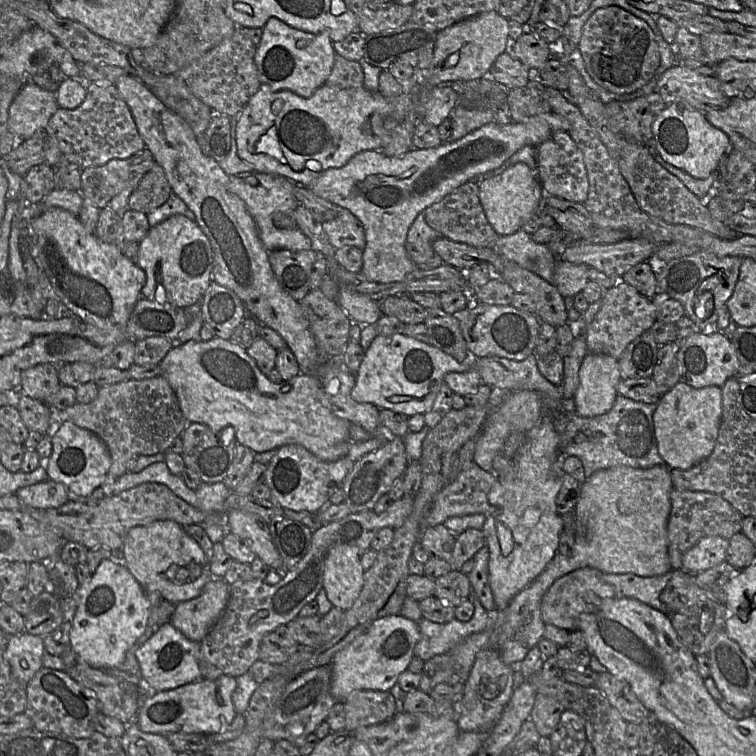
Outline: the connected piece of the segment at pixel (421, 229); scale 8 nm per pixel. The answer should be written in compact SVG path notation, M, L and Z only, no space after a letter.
M420 213L411 224L406 239L407 254L416 266L436 268L444 264L432 247L434 240L439 237L442 235L431 228L424 214Z

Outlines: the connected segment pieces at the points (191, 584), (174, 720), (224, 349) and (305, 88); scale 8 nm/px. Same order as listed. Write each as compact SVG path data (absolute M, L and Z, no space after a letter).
M172 520L131 528L121 553L122 562L148 594L159 594L175 604L197 598L212 579L210 562L201 547Z
M221 675L216 679L199 680L175 689L150 692L137 712L138 727L149 733L166 735L175 732L213 734L227 730L237 713L232 696L236 677Z
M217 336L208 341L191 340L173 347L160 362L160 367L160 376L165 377L170 386L172 387L177 397L181 412L185 419L188 421L188 423L196 422L205 424L215 432L223 432L226 428L232 428L234 430L235 441L241 445L250 448L255 453L265 452L275 448L279 449L284 445L299 444L319 459L331 462L346 456L349 451L349 447L351 444L349 428L352 423L346 419L336 416L332 412L331 404L329 401L329 395L327 395L324 391L320 376L318 375L318 370L314 371L313 373L301 373L288 381L282 382L280 384L275 384L271 382L265 374L261 372L255 360L248 355L247 350L245 348L234 343L230 339L218 338Z
M271 17L263 27L261 41L256 47L255 65L261 84L269 84L275 91L289 90L307 98L325 84L335 57L333 42L327 32L304 32Z

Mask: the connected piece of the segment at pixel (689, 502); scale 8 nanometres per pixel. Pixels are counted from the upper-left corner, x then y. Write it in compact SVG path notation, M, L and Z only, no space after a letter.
M674 488L670 493L671 510L667 523L668 555L673 570L681 570L684 554L700 539L720 536L729 540L741 532L743 516L729 502L717 494Z

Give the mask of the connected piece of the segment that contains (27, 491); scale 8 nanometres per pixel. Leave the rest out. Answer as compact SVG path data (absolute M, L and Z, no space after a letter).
M53 480L23 487L16 492L16 496L29 506L43 509L59 508L69 500L85 498L72 495L64 484Z

